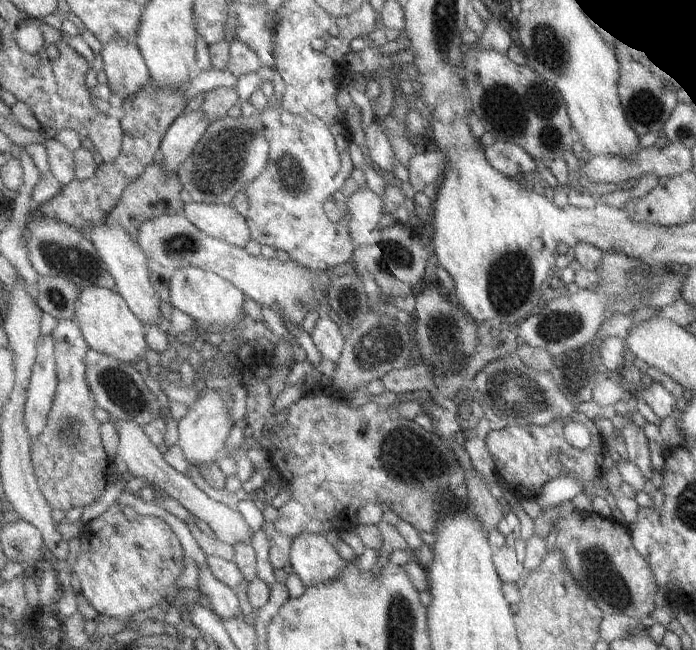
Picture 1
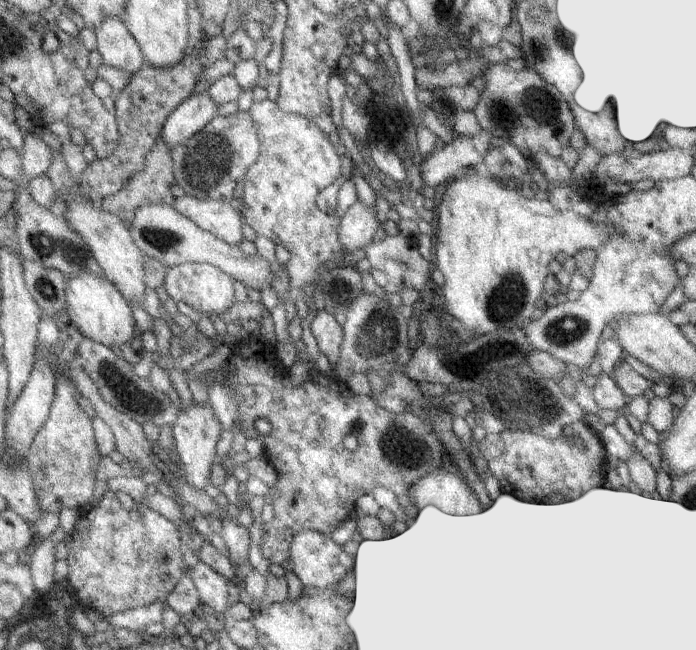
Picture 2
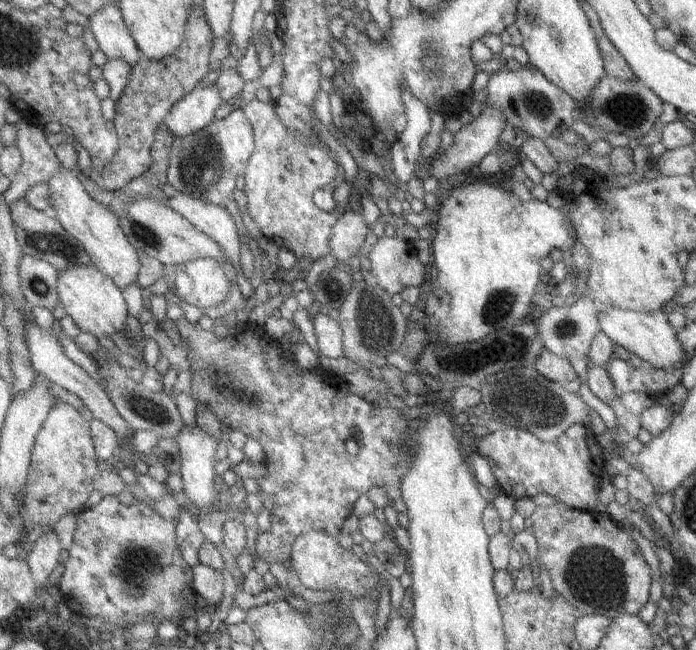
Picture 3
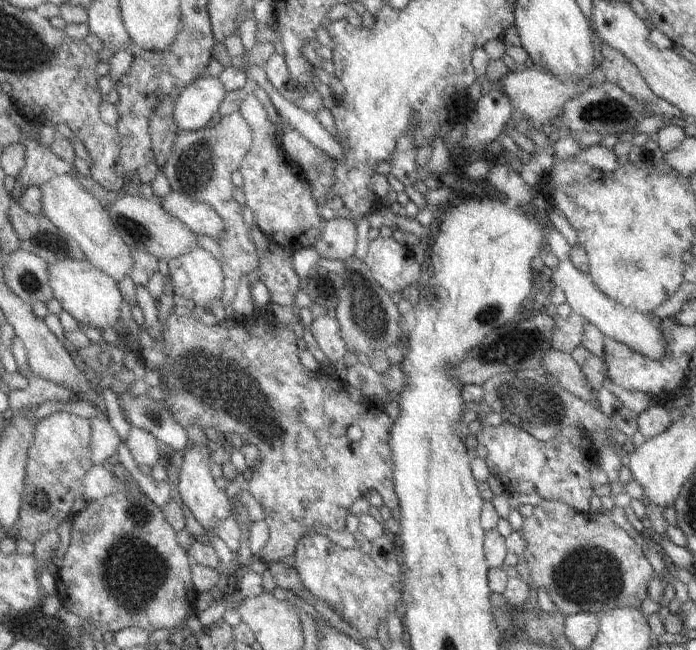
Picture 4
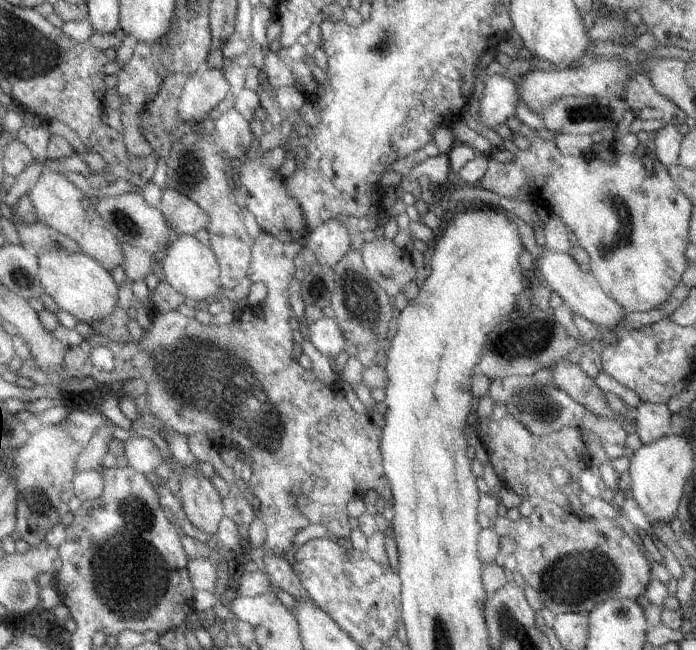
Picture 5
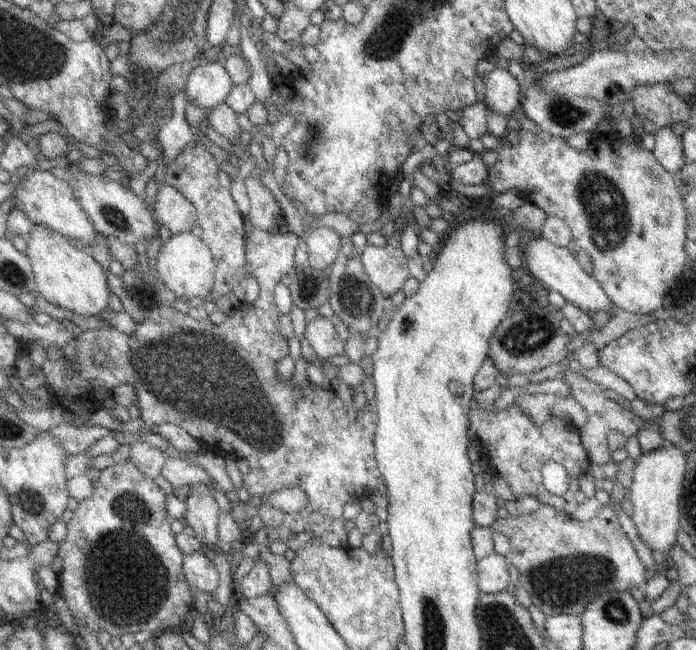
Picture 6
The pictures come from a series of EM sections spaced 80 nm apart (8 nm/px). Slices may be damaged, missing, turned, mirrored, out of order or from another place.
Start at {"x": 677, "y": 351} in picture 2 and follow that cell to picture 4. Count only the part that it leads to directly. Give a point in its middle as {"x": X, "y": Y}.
{"x": 640, "y": 332}

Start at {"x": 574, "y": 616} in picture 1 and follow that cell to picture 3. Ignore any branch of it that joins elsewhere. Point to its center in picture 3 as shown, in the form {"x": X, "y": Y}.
{"x": 532, "y": 624}

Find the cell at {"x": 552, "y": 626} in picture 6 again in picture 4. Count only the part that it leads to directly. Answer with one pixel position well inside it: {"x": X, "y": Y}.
{"x": 579, "y": 629}

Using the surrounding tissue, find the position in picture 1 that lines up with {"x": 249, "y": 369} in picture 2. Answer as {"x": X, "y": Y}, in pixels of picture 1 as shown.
{"x": 252, "y": 375}

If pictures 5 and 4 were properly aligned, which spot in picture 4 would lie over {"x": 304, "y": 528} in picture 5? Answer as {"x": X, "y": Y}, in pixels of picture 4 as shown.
{"x": 304, "y": 528}

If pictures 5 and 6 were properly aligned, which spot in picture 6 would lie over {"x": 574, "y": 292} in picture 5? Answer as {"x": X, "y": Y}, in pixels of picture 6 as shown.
{"x": 574, "y": 292}

